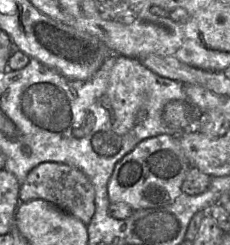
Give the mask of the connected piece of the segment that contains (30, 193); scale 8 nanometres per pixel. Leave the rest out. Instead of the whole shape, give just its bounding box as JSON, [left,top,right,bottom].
[19,162,95,225]

